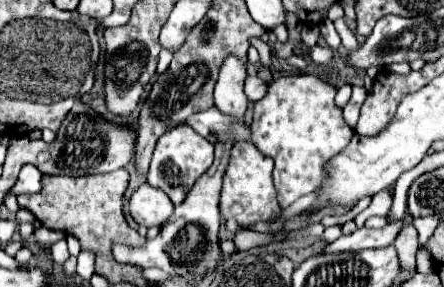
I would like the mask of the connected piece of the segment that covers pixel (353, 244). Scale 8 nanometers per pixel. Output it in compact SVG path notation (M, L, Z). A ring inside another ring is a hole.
M403 221L389 223L383 229L361 227L351 235L341 235L337 241L327 243L327 247L321 253L343 253L343 251L363 251L363 249L375 249L375 247L387 247L395 241L401 227L403 227Z

